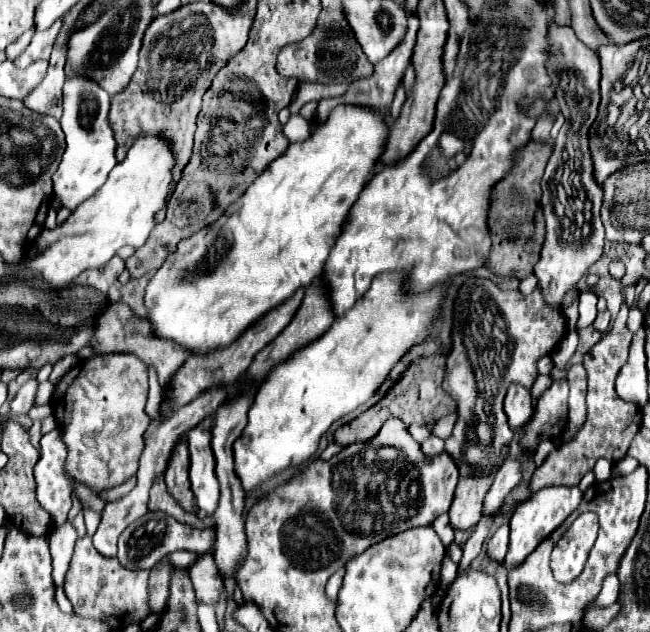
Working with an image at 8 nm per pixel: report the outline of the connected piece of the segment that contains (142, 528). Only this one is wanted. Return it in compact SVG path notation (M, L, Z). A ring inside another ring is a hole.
M149 511L141 519L133 521L121 533L117 559L123 567L129 567L129 569L151 569L163 555L177 551L177 549L185 549L185 551L193 551L193 553L209 553L215 545L215 539L217 539L215 527L197 529L193 525L185 525L185 523L177 521L175 517L171 517L163 511Z

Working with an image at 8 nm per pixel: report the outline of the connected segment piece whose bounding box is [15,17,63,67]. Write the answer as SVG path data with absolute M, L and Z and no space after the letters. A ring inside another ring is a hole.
M63 17L57 19L57 23L53 23L53 27L45 29L45 31L37 31L33 35L29 47L15 59L15 65L17 67L27 67L29 63L33 63L37 59L49 59L53 43L55 43L55 37L61 31L61 23L63 23Z

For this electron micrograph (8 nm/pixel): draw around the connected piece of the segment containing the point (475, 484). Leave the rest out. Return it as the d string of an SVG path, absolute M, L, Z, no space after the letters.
M493 475L477 477L477 479L459 479L455 497L449 509L449 519L453 529L473 529L481 519L483 497L493 483Z

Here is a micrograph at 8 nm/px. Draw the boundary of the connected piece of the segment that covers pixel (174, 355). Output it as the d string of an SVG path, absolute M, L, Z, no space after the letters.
M109 303L109 307L103 311L103 315L97 321L97 331L93 335L91 345L99 351L99 353L135 353L143 363L153 365L157 369L159 381L165 387L169 377L173 375L173 371L189 357L187 351L183 351L181 347L177 347L175 343L169 341L161 341L155 337L151 325L147 319L137 317L125 303Z

